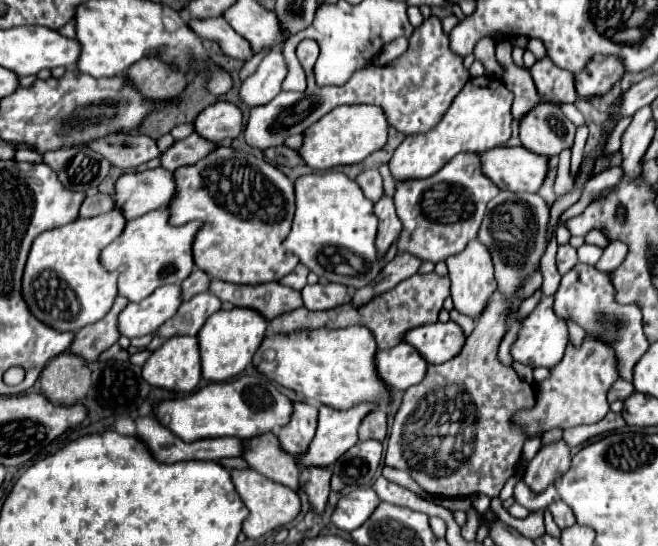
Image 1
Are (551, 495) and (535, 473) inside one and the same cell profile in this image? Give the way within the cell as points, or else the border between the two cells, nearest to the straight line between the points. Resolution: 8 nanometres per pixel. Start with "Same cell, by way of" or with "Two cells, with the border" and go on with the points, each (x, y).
Two cells, with the border (521, 479), (523, 480), (523, 483), (534, 494), (541, 494), (543, 491), (546, 491), (548, 488), (554, 486)

